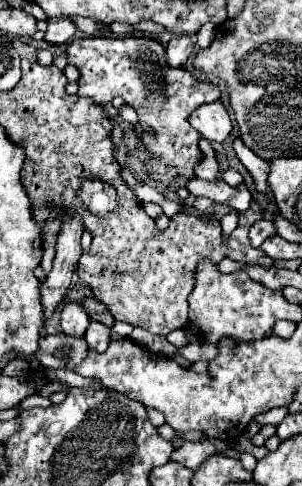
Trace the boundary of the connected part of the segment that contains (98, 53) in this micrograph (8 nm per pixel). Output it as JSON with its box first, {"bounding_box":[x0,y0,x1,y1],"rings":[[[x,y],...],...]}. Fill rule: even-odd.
{"bounding_box":[67,38,219,188],"rings":[[[75,38],[67,46],[67,60],[81,70],[79,96],[89,98],[89,84],[93,86],[93,100],[123,98],[133,106],[139,116],[141,144],[151,152],[145,164],[147,176],[155,182],[163,182],[165,188],[173,186],[177,178],[195,178],[195,166],[203,160],[199,150],[199,134],[189,126],[187,116],[205,102],[219,98],[219,88],[195,78],[183,68],[171,70],[165,60],[165,48],[153,38]],[[157,76],[157,80],[153,80]]]}

